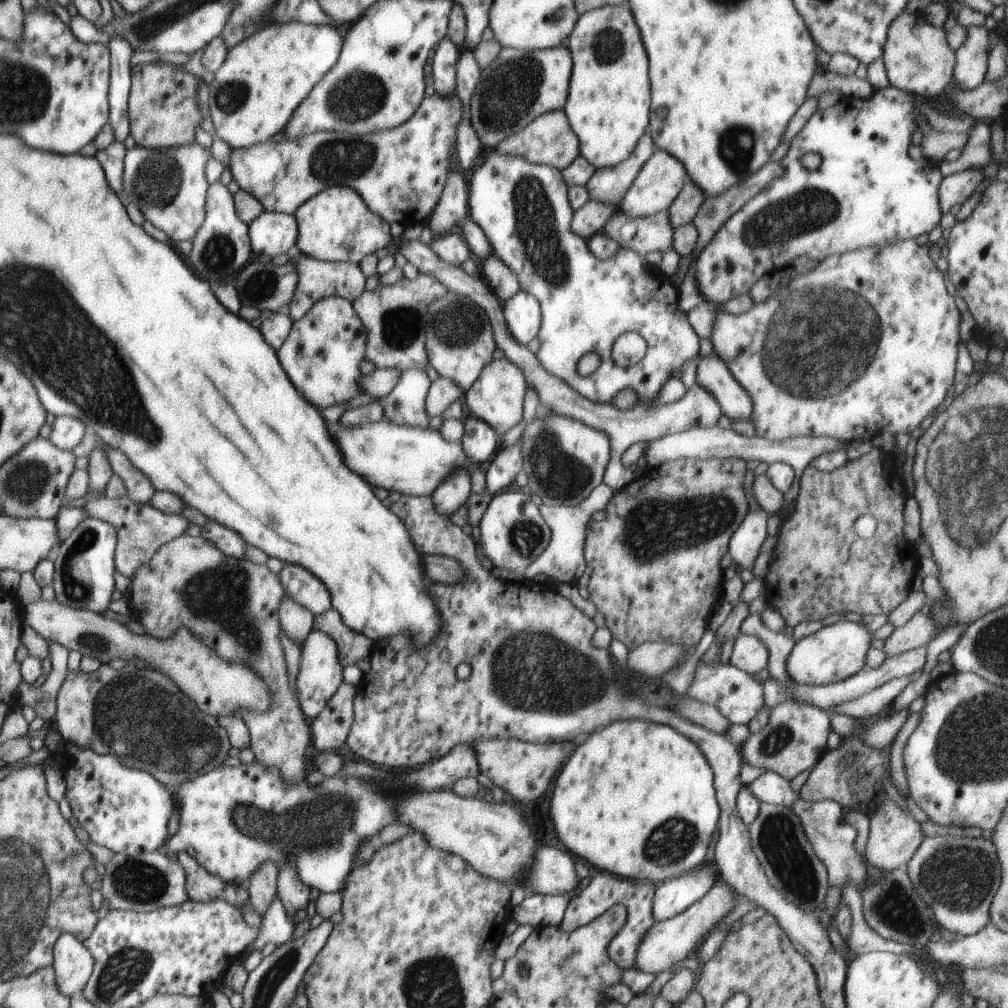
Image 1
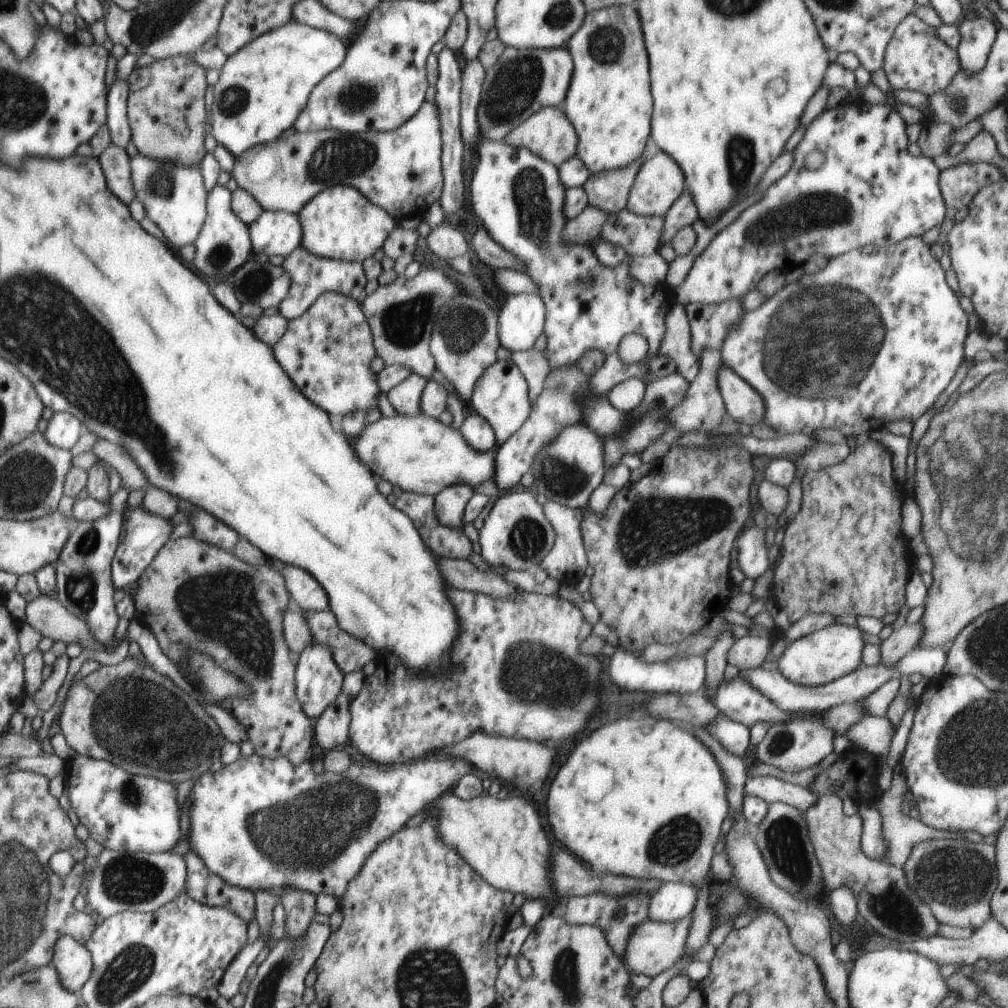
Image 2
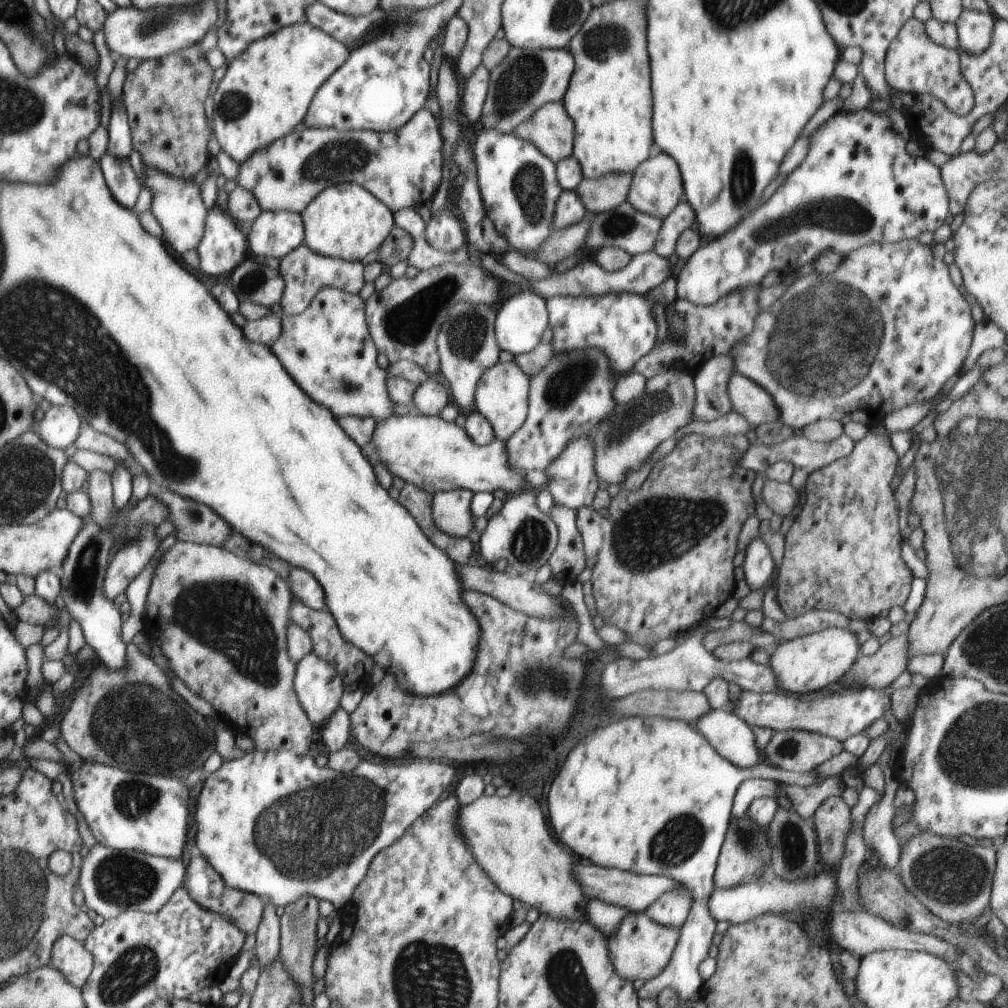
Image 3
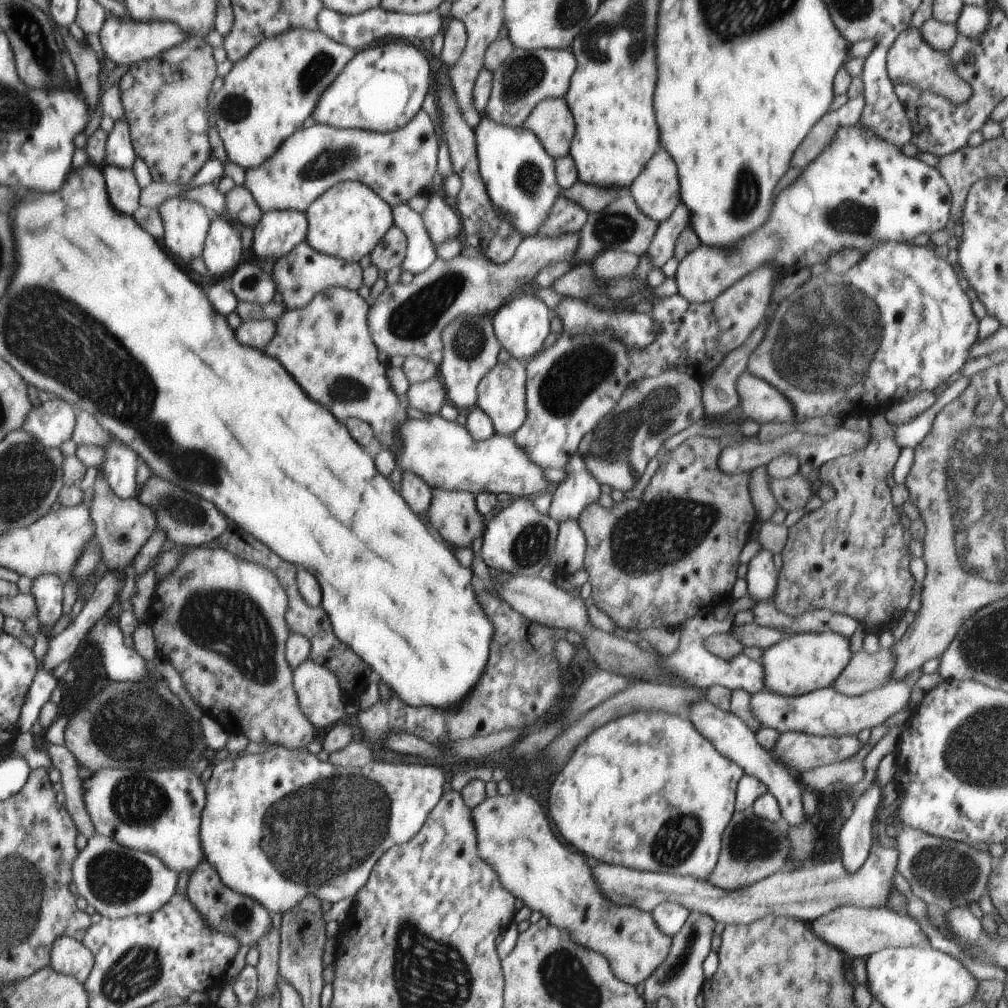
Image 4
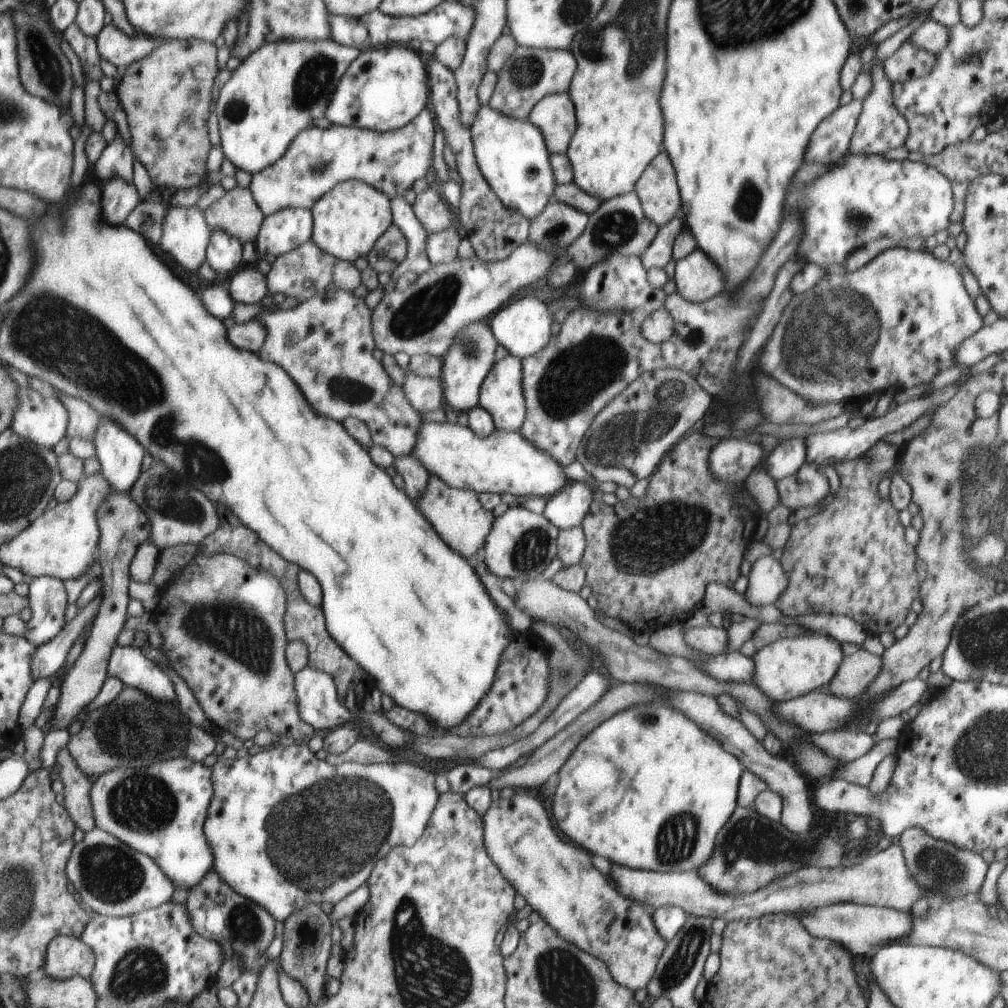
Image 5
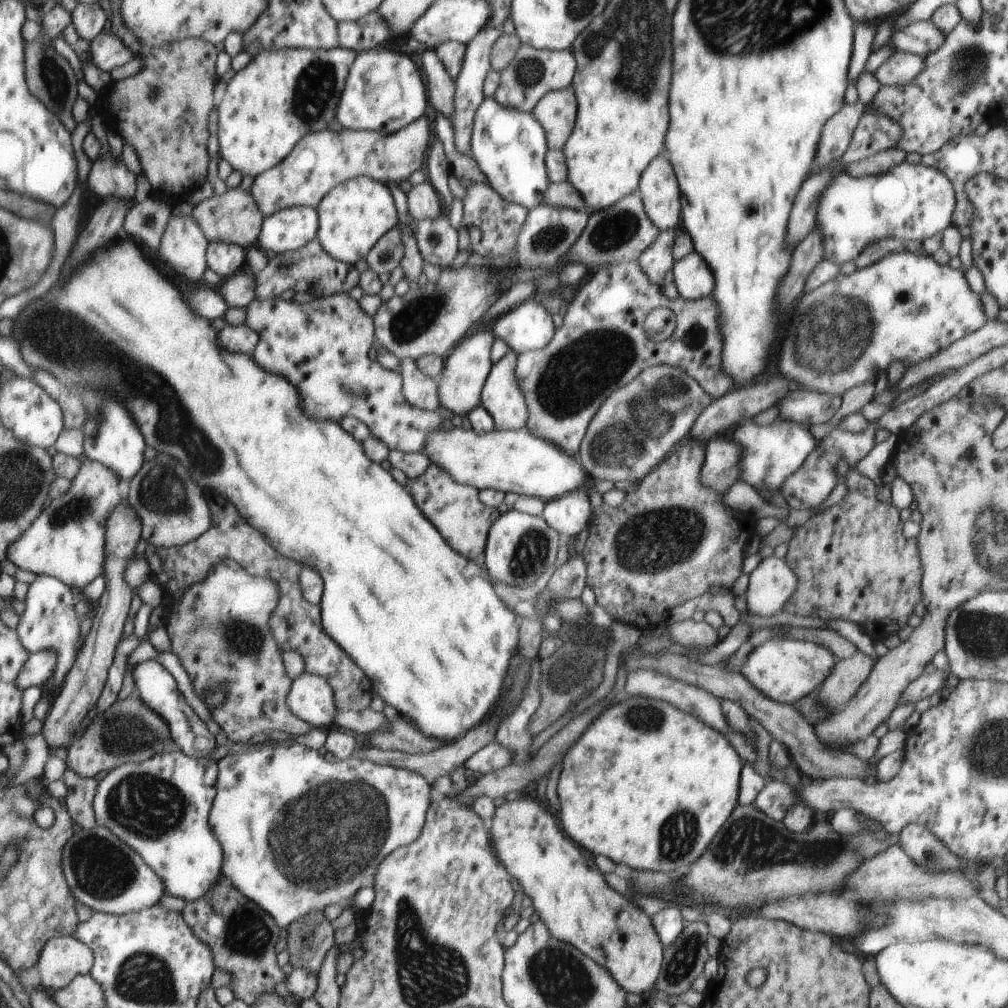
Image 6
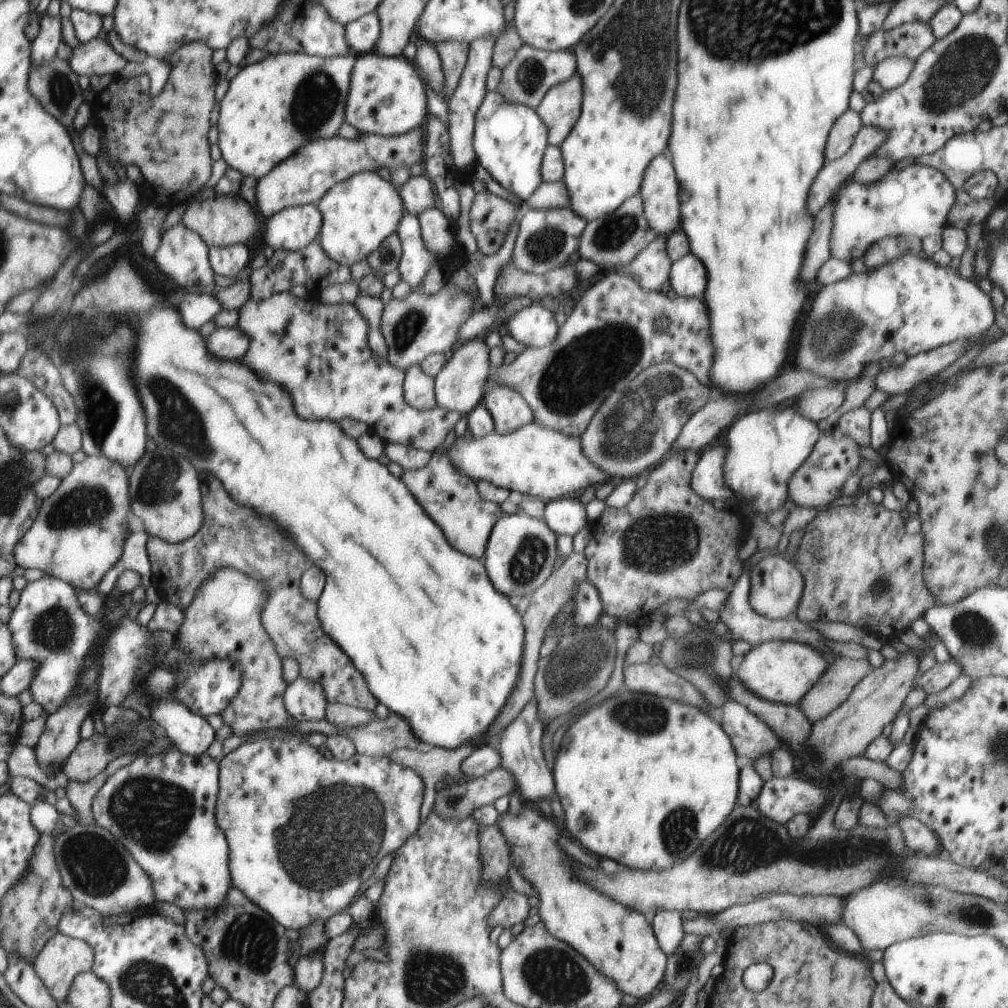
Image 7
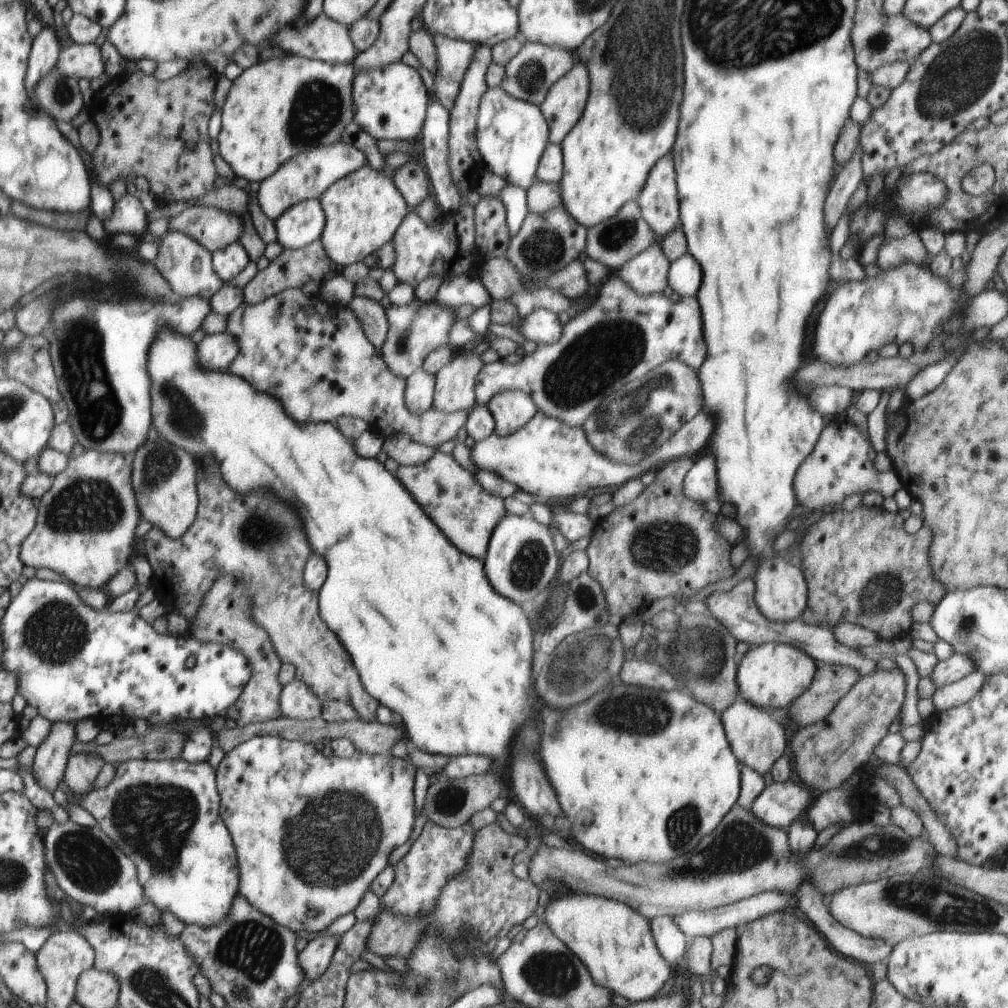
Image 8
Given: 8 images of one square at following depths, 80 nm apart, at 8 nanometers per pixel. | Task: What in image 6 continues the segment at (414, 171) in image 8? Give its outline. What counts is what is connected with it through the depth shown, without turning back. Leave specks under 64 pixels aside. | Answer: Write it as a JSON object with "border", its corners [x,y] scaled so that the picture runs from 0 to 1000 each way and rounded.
{"border":[[[425,179],[417,184],[409,185],[403,194],[406,211],[413,219],[433,218],[438,214],[437,194]]]}

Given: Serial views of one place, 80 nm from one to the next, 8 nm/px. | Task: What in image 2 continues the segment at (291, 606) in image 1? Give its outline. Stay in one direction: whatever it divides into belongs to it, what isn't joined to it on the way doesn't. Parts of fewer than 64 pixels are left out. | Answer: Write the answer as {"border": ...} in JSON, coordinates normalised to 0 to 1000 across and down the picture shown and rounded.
{"border":[[[290,599],[282,609],[282,632],[292,654],[297,652],[311,637],[300,607]]]}

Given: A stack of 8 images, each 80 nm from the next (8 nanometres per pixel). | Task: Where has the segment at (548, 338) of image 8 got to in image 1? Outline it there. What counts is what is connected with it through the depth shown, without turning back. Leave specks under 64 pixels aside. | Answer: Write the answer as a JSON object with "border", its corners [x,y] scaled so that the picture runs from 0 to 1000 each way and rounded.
{"border":[[[515,289],[498,302],[502,323],[508,335],[518,343],[533,336],[538,319],[538,306],[534,298],[528,292]]]}

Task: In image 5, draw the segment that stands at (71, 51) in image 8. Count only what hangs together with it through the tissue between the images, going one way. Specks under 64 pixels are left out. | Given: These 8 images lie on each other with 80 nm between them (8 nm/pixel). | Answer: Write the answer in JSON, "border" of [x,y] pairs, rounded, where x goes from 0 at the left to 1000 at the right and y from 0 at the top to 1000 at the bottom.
{"border":[[[109,21],[101,27],[95,41],[100,58],[116,67],[129,65],[136,60],[142,59],[153,50],[153,46],[157,46],[157,42],[159,44],[163,42],[159,38],[151,38],[135,30],[126,35]]]}

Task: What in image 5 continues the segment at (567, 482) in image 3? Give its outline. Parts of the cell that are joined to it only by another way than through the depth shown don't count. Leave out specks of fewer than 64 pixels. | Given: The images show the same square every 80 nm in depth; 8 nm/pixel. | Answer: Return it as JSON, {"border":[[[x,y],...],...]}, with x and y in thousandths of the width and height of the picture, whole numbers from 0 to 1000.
{"border":[[[565,477],[543,495],[539,511],[555,526],[575,523],[590,491],[590,484],[577,477]]]}

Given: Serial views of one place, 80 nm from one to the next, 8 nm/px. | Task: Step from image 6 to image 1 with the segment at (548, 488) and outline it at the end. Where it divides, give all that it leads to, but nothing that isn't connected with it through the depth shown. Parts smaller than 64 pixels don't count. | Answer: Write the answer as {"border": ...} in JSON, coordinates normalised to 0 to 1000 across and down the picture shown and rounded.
{"border":[[[381,414],[376,419],[353,423],[353,425],[335,423],[329,429],[329,433],[341,452],[341,460],[349,468],[361,472],[361,476],[365,476],[367,482],[393,486],[399,490],[428,493],[431,486],[448,468],[452,468],[452,464],[462,464],[464,470],[468,470],[472,464],[481,465],[478,459],[468,458],[462,452],[457,437],[443,438],[438,434],[437,427],[428,423],[413,425],[413,423],[389,421]]]}

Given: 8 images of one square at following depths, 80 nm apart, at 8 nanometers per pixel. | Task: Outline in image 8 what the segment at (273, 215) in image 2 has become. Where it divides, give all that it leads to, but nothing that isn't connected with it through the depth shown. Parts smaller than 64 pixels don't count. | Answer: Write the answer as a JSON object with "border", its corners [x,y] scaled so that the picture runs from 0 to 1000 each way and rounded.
{"border":[[[316,197],[297,200],[271,220],[274,240],[282,247],[302,246],[318,236],[322,218]]]}

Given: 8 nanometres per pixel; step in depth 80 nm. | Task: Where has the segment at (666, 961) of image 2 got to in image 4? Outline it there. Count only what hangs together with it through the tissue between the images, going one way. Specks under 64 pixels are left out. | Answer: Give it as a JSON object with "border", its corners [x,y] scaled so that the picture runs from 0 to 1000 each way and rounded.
{"border":[[[509,784],[504,789],[482,791],[466,804],[475,848],[490,862],[496,877],[512,892],[516,891],[528,904],[534,904],[550,919],[563,924],[573,937],[598,946],[612,971],[626,977],[635,976],[647,968],[651,960],[659,954],[665,944],[667,930],[653,921],[644,905],[599,893],[598,886],[588,872],[586,861],[581,857],[581,851],[552,831],[540,803],[528,790]]]}

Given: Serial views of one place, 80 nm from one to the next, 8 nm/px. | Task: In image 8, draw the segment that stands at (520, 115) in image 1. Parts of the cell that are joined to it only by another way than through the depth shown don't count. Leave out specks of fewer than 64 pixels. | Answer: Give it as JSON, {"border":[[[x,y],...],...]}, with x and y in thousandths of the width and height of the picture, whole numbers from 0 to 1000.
{"border":[[[519,41],[517,49],[503,62],[500,79],[497,86],[510,97],[536,105],[544,93],[546,86],[570,64],[571,57],[568,51],[556,47],[545,47],[536,43]]]}

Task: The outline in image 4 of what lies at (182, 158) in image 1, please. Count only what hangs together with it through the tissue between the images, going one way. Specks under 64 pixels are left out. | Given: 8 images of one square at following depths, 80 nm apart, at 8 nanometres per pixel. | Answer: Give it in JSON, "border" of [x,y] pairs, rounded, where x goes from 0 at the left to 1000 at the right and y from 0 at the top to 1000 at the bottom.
{"border":[[[178,188],[175,194],[166,196],[156,205],[155,212],[162,220],[163,246],[171,254],[175,254],[177,258],[188,260],[190,256],[198,255],[201,251],[201,244],[210,214],[200,201],[187,197],[183,193],[184,191],[183,188]]]}

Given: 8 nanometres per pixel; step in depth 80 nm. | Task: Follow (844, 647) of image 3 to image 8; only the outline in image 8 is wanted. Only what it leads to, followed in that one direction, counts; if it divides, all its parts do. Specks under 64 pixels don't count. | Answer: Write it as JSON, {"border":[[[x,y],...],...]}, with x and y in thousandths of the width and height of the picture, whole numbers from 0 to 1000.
{"border":[[[758,638],[744,643],[732,656],[731,680],[734,693],[767,708],[785,702],[787,696],[805,680],[811,666],[810,656],[792,642]]]}

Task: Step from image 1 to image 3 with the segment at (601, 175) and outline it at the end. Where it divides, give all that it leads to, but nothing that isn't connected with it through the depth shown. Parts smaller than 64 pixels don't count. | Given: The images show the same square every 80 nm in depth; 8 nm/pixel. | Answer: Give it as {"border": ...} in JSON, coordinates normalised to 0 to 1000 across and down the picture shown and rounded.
{"border":[[[609,173],[594,178],[578,178],[570,188],[583,212],[610,208],[622,198],[628,173]]]}

